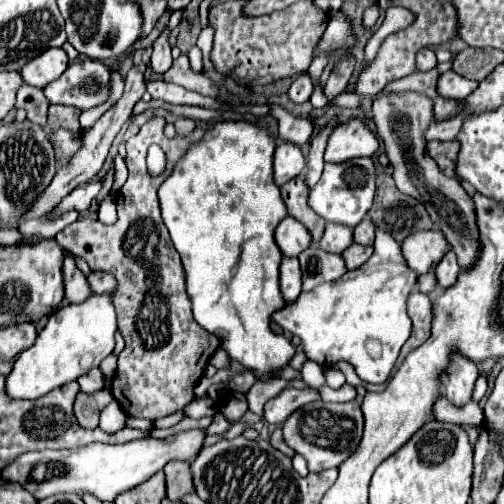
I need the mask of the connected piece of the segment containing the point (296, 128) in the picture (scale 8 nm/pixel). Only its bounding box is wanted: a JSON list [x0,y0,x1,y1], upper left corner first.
[269,104,313,146]

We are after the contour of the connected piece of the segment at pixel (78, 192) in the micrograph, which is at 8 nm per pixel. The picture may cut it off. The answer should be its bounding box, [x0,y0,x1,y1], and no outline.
[51,181,103,214]

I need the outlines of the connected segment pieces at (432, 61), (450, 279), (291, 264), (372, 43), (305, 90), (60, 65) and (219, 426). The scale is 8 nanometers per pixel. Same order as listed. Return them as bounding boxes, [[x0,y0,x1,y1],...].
[[417,48,437,72],[435,250,461,290],[281,258,301,302],[365,8,413,62],[289,72,315,104],[21,48,69,88],[207,414,229,434]]

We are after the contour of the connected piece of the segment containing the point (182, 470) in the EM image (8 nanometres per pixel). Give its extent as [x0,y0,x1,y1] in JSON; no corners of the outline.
[163,460,195,500]

